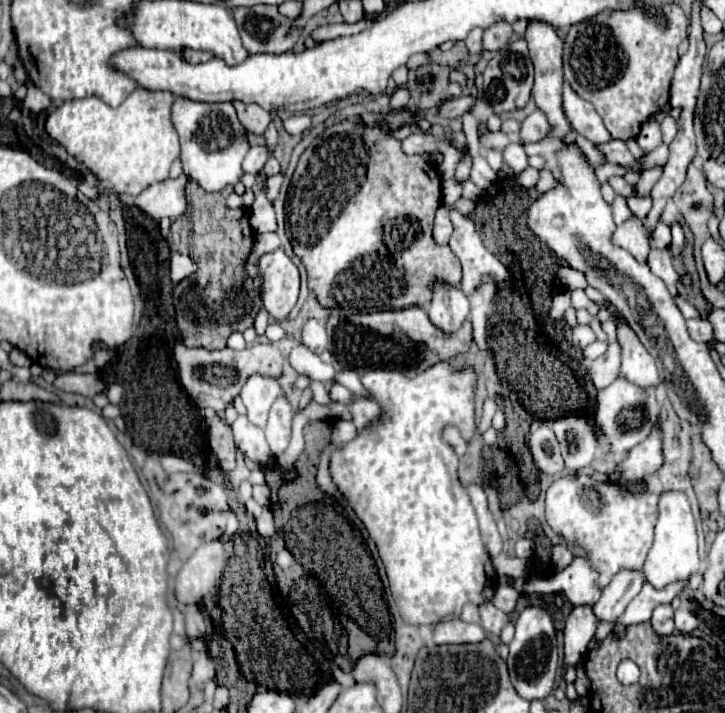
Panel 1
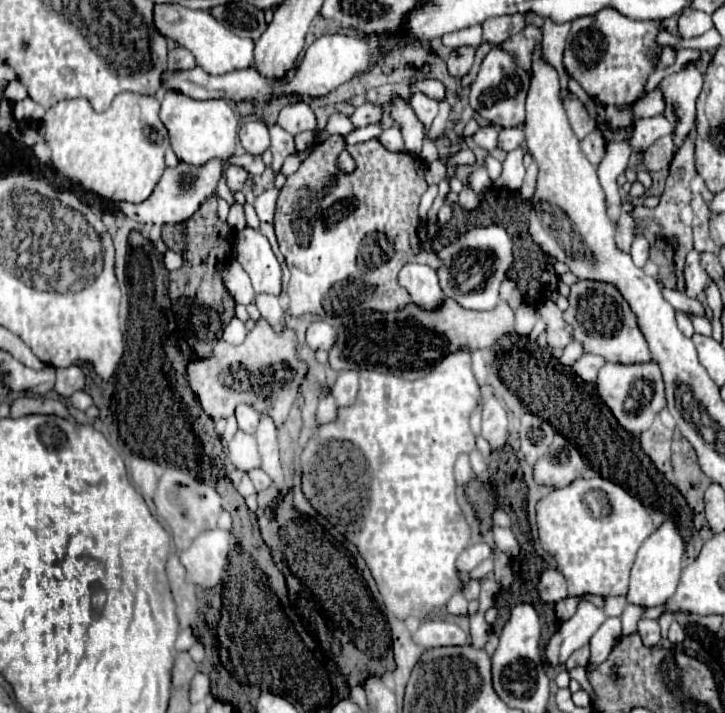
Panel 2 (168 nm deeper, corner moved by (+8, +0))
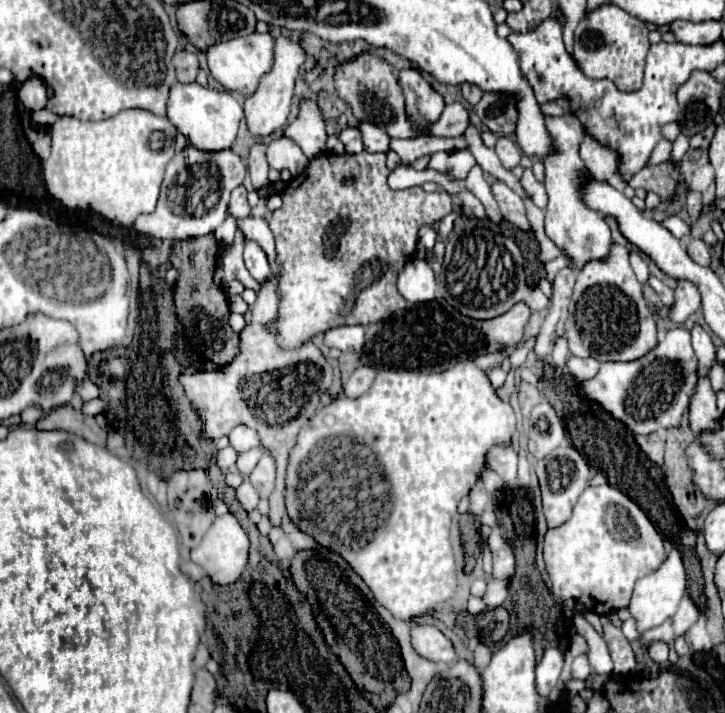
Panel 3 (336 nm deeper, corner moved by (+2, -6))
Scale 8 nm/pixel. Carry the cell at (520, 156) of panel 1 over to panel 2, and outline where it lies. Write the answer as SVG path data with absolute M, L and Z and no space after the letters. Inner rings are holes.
M520 148L508 152L506 160L504 160L504 170L500 174L498 180L494 180L494 186L502 186L502 188L508 188L508 190L518 190L522 186L522 180L524 180L524 164L522 164L522 156L524 152Z

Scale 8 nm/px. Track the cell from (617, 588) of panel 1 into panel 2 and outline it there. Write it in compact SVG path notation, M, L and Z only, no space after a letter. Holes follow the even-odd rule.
M606 598L604 608L596 608L588 600L582 600L578 604L576 614L560 626L560 630L550 638L546 646L546 664L558 666L568 660L568 656L588 644L592 634L600 628L600 624L610 616L620 616L626 606L626 598Z

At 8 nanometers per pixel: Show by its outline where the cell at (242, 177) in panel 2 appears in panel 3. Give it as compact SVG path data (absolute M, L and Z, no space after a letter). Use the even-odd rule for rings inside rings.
M240 184L238 188L232 190L232 196L230 196L230 206L228 206L230 214L234 218L246 218L250 214L250 206L248 206L248 200L246 200L246 188Z

